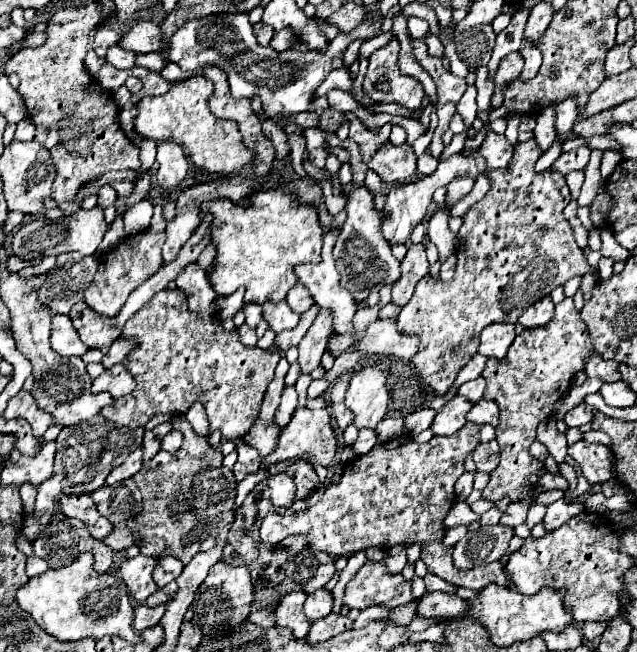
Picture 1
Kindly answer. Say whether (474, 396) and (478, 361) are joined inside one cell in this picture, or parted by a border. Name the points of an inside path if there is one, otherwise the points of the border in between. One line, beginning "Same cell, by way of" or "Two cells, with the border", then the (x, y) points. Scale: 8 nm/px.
Two cells, with the border (462, 384), (464, 384), (464, 382), (479, 378), (482, 375)

